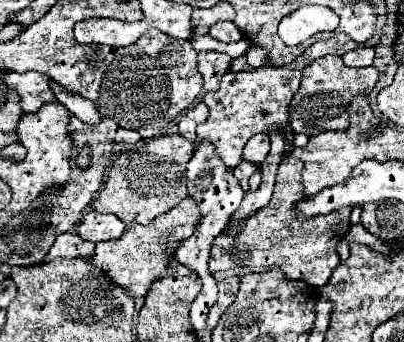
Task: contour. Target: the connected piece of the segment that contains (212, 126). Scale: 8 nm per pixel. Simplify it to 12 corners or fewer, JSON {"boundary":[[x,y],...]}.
{"boundary":[[346,35],[310,45],[294,63],[228,71],[204,93],[210,141],[224,165],[254,133],[286,131],[300,71],[360,47]]}

